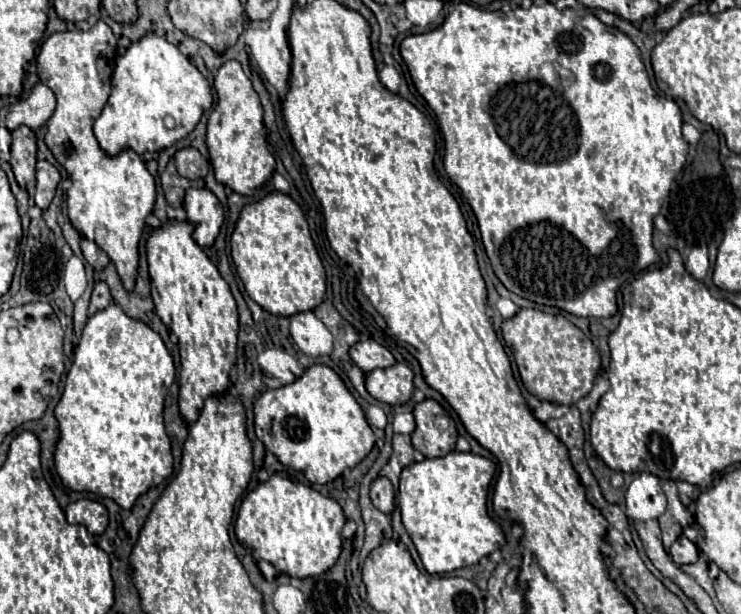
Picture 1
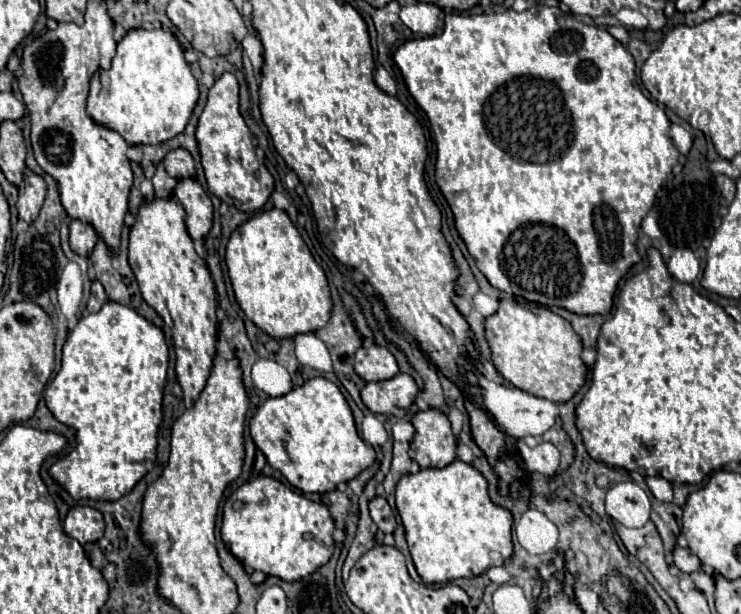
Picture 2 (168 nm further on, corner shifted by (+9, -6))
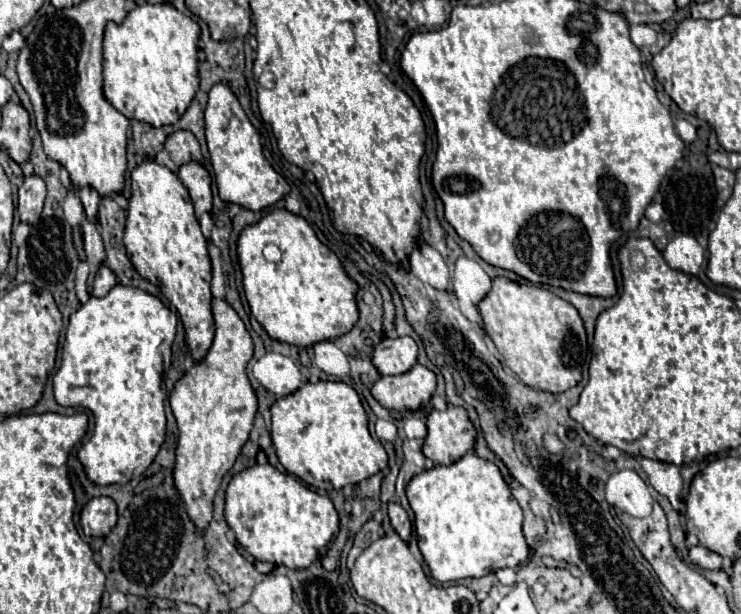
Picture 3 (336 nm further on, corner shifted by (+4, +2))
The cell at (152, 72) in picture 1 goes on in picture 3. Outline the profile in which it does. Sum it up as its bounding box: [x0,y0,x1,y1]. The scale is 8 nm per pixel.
[104,4,198,128]

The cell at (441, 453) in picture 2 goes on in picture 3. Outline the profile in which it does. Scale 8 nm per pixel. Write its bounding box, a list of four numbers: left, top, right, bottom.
[422,404,476,464]

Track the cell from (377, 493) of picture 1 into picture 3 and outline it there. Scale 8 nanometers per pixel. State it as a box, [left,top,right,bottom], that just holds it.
[388,502,412,542]

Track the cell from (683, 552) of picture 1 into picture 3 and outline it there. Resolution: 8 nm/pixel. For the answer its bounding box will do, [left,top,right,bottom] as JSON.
[688,546,722,570]

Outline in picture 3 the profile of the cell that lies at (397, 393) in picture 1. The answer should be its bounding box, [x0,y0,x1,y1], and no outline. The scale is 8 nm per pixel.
[372,364,436,410]

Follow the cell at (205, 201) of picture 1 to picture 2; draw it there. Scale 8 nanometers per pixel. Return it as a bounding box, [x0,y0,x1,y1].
[173,178,213,240]

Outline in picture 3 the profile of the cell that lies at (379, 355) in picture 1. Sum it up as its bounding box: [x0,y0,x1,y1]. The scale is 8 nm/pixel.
[372,336,418,374]

